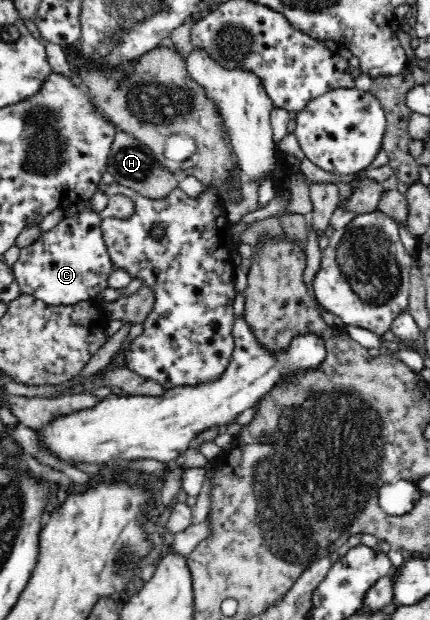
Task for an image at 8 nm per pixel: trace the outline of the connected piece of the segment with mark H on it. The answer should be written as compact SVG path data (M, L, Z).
M118 129L114 135L106 171L113 175L114 183L134 189L137 193L151 199L165 197L172 189L178 187L178 173L169 171L161 165L144 143L121 129Z

